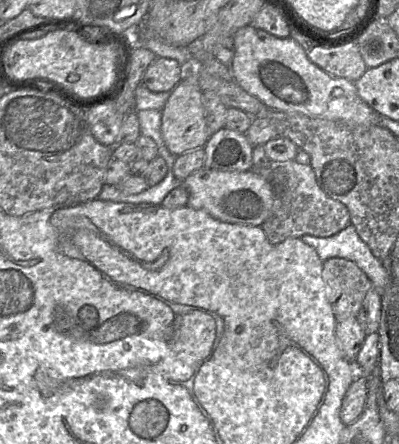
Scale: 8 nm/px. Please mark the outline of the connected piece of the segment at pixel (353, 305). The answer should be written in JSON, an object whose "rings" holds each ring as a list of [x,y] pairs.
{"rings":[[[330,258],[323,263],[322,277],[337,323],[357,317],[367,292],[373,287],[368,276],[350,260]]]}

